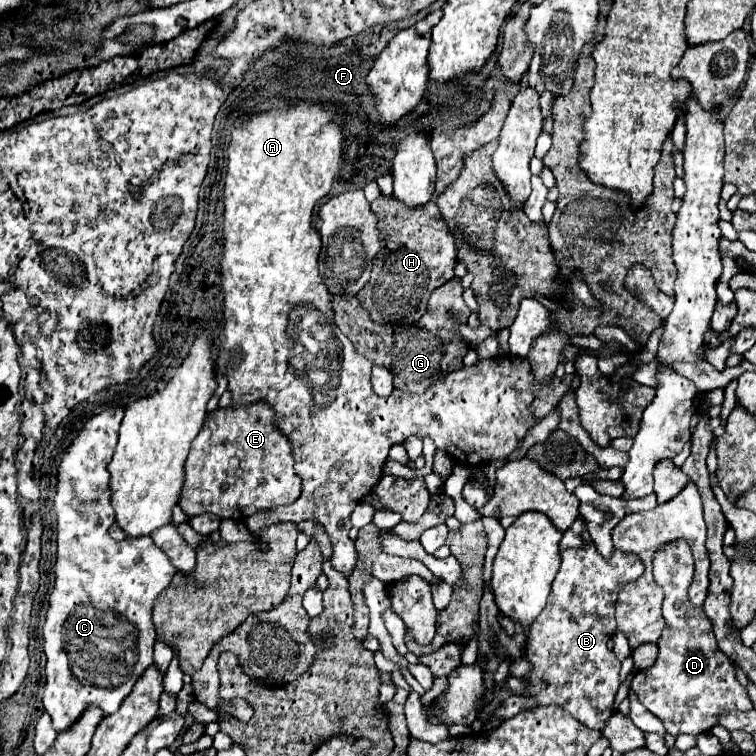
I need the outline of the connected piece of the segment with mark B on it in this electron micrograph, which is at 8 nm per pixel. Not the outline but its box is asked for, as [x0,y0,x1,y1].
[526,546,644,730]

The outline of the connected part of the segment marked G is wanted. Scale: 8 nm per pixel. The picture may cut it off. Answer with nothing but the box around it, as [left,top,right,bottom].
[334,278,470,392]

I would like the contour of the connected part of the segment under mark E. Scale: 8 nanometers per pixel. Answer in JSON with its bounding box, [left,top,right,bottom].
[180,402,302,518]

